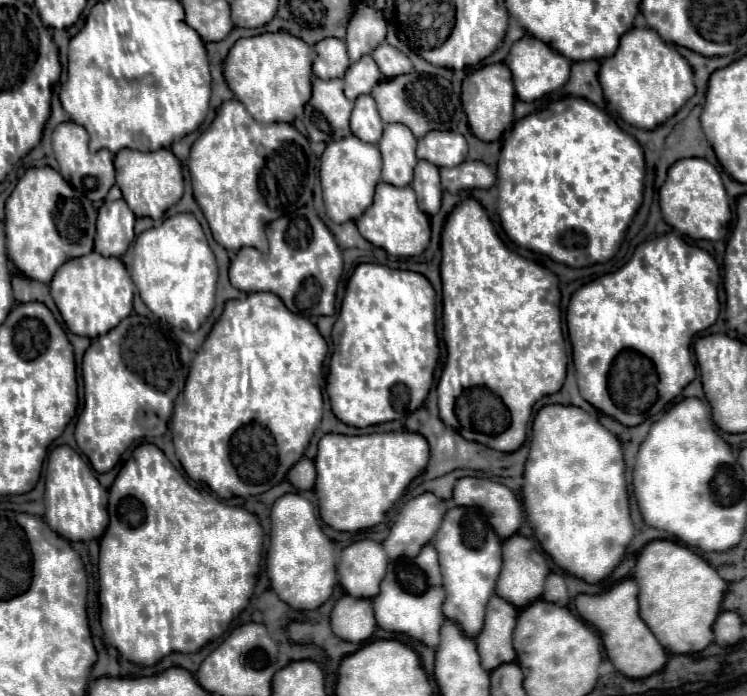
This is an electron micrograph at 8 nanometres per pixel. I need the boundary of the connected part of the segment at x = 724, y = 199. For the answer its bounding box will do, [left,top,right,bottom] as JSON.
[660,158,730,240]

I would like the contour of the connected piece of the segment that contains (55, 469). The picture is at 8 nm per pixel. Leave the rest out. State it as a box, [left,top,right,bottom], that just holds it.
[46,446,108,542]

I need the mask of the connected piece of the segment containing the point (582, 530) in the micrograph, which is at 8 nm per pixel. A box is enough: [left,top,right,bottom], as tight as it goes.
[522,404,634,582]

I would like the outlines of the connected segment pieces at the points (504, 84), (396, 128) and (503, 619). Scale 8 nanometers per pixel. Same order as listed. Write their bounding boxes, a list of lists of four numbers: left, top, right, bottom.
[[462,64,514,142],[378,124,416,186],[474,596,518,672]]

